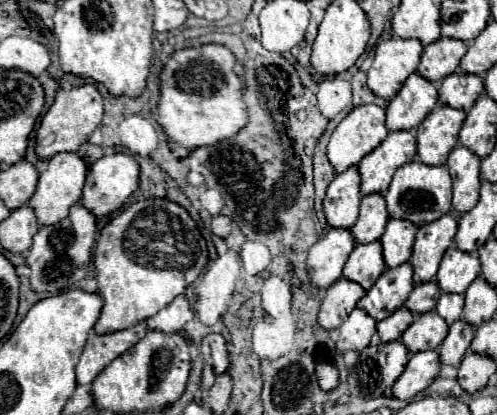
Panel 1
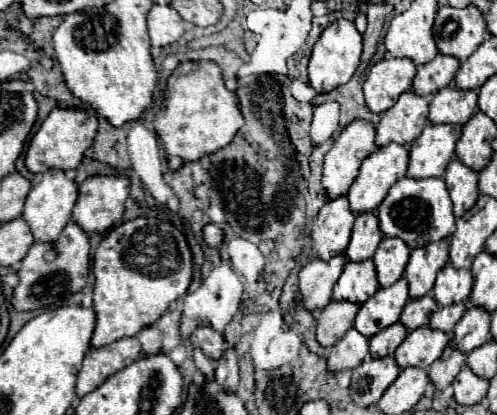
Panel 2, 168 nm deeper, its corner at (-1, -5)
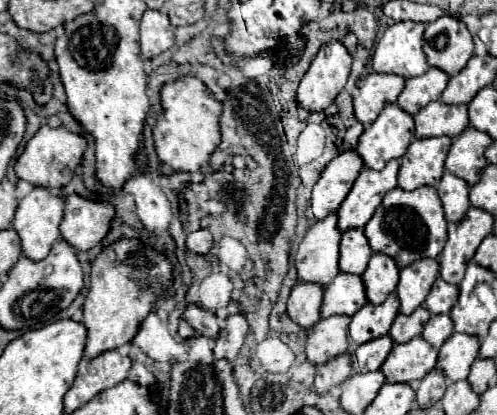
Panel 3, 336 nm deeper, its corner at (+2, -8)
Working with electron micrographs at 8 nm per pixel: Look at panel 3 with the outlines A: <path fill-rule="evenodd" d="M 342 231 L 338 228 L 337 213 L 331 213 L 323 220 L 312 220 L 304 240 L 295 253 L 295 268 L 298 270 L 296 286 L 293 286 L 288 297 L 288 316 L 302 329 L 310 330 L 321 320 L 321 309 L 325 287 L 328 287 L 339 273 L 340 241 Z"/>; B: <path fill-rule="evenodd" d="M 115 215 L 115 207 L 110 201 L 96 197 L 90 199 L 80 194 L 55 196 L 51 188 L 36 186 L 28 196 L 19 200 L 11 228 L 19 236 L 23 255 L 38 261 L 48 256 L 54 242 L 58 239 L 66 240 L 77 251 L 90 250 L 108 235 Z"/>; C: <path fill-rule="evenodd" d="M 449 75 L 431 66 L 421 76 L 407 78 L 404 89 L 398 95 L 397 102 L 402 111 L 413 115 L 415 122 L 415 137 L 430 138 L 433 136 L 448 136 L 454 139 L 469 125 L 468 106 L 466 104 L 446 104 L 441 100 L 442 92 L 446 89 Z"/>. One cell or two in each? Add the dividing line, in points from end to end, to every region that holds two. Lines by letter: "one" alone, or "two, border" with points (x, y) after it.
A: two, border (299, 281), (316, 282), (324, 287)
B: two, border (65, 197), (63, 217), (59, 224), (61, 238)
C: two, border (440, 99), (430, 101), (413, 115)

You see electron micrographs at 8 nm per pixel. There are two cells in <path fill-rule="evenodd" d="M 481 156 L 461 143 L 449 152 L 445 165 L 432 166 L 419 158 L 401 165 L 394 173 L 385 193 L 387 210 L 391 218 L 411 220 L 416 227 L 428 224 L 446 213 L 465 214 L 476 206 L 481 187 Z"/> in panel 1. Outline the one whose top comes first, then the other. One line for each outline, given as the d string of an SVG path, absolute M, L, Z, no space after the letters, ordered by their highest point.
M461 143L449 152L446 167L453 181L452 212L465 214L476 206L481 187L481 156Z
M419 158L401 165L394 173L385 193L387 210L391 218L411 220L416 227L428 224L452 212L453 181L446 165L432 166Z

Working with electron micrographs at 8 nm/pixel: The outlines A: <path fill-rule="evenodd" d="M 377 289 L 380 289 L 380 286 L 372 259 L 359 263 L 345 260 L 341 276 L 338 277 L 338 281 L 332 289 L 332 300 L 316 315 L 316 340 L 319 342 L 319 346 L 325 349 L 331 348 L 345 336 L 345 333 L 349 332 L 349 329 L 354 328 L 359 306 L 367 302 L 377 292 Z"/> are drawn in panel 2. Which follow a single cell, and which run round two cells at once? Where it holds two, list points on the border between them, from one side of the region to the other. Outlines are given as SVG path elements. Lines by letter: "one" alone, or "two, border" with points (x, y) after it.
A: two, border (332, 300), (348, 300), (358, 306)

